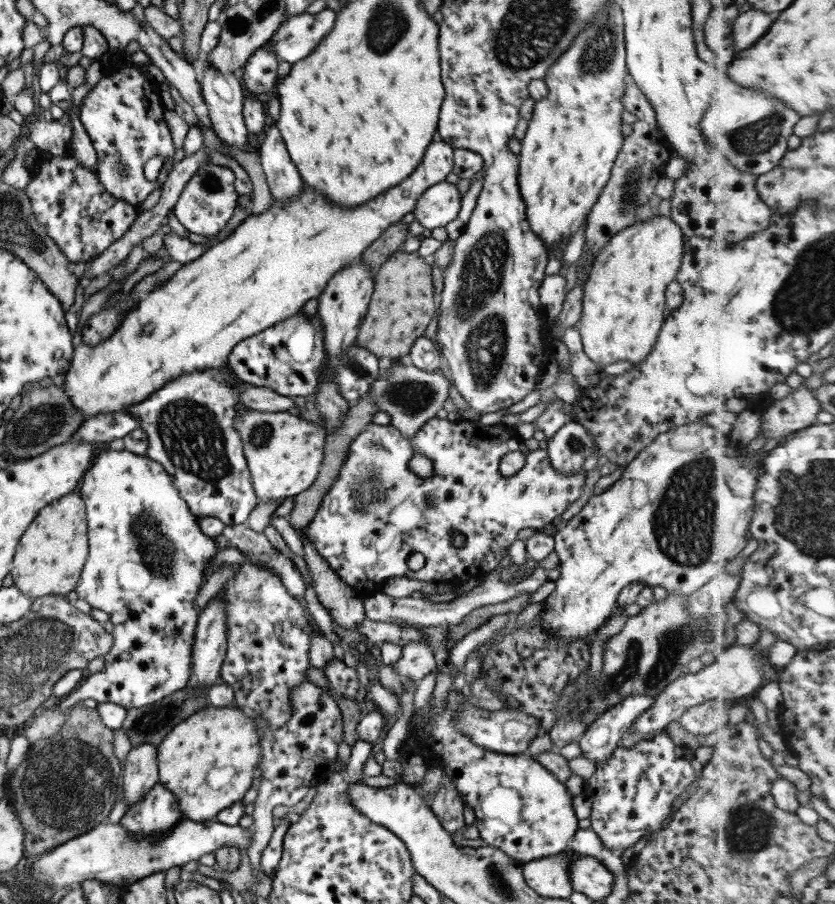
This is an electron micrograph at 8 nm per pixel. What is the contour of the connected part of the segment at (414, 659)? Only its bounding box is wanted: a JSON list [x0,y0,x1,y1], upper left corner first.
[390,641,438,682]

